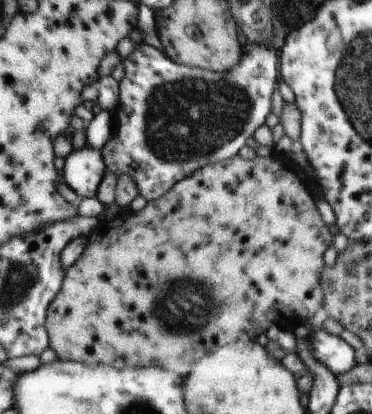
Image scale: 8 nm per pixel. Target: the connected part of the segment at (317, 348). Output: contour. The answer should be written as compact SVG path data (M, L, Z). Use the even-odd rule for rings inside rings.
M313 328L309 335L311 349L318 362L324 363L335 375L347 373L354 365L354 349L339 336Z

